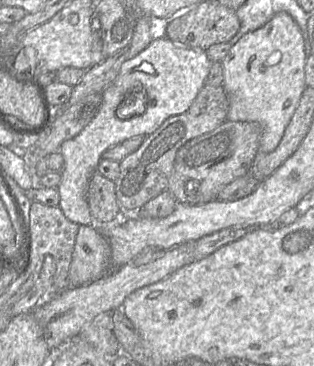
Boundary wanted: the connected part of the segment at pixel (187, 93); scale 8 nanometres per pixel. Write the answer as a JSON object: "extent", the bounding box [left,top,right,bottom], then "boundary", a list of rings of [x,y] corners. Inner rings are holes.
{"extent":[57,37,211,225],"boundary":[[[167,37],[153,39],[144,50],[121,65],[116,79],[102,91],[102,103],[96,115],[79,134],[65,140],[59,148],[64,158],[57,187],[59,207],[68,220],[78,225],[93,224],[87,188],[102,154],[126,139],[153,133],[167,118],[187,111],[205,85],[211,65],[206,51],[179,46]]]}

